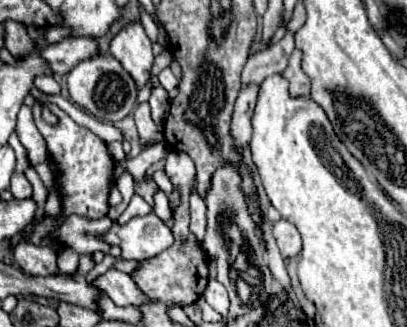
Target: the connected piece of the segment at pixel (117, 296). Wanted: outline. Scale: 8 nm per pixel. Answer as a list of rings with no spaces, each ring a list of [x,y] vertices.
[[[110,269],[104,275],[100,275],[94,281],[94,287],[104,289],[108,293],[108,297],[120,307],[124,307],[124,305],[142,305],[142,303],[148,301],[146,295],[136,287],[132,277],[122,273],[122,271],[116,271],[116,269]]]

